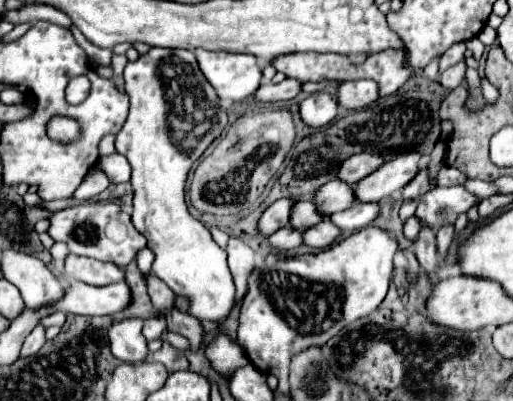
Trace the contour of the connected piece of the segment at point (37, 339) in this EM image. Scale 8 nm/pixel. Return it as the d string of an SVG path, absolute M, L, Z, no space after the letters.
M37 325L25 339L23 343L23 349L21 349L21 357L27 357L27 355L33 355L37 353L45 343L45 327L43 325Z

